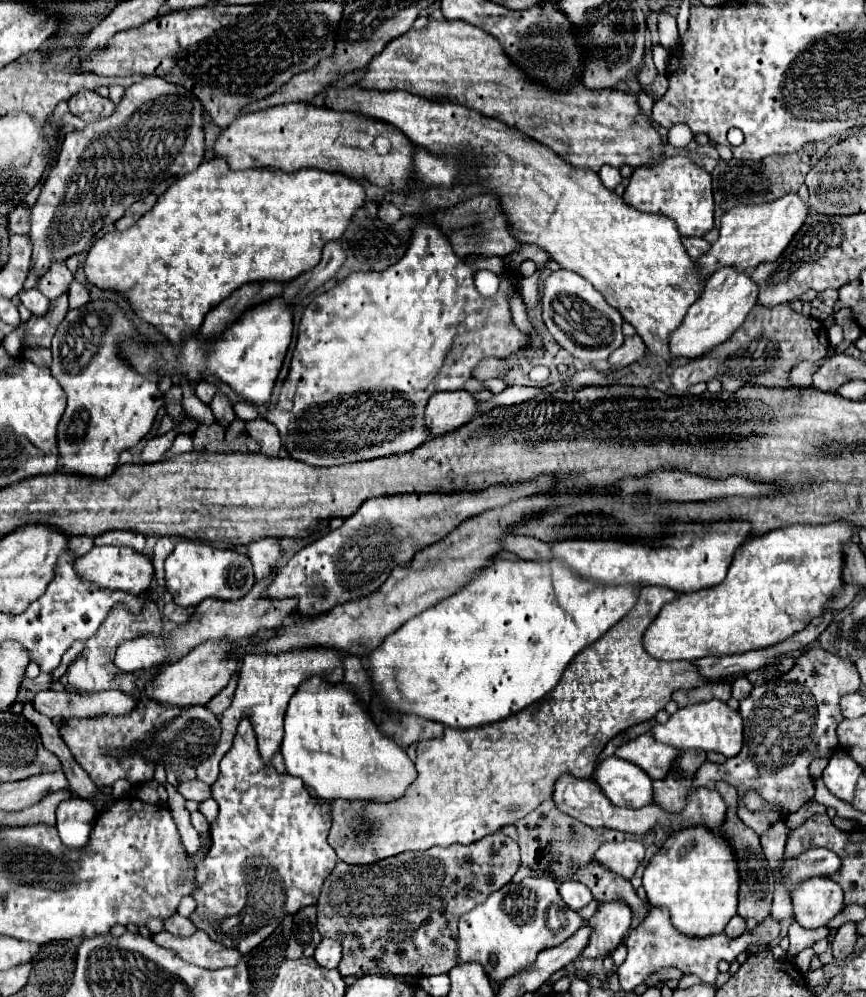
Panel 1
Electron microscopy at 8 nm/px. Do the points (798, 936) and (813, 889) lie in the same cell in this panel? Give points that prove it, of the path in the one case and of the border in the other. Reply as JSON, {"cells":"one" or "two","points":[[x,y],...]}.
{"cells":"two","points":[[794,922],[799,923],[799,925],[801,925],[801,927],[805,927],[805,929],[816,929],[826,927]]}

